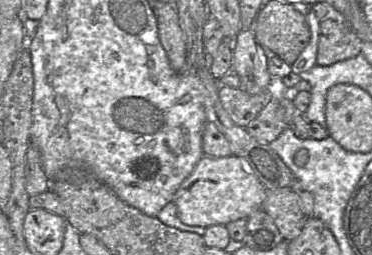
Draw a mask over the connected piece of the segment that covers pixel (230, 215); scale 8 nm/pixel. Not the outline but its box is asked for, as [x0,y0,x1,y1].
[172,155,266,228]

